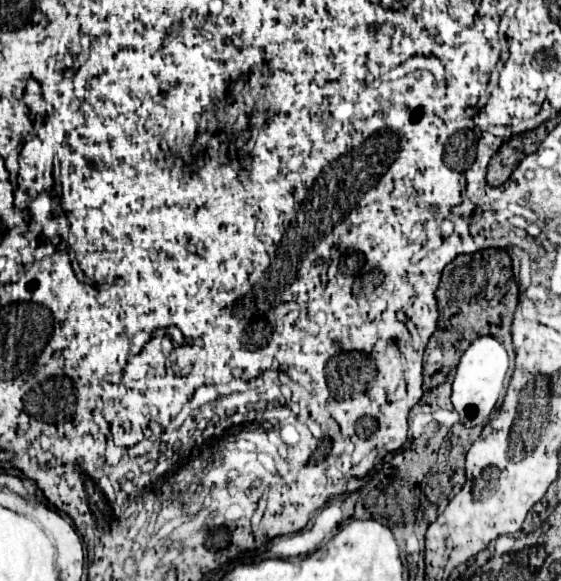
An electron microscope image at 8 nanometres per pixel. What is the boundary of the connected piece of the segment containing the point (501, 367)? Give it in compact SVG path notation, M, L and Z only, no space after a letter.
M482 336L474 340L470 348L462 354L460 364L456 368L454 384L452 384L452 404L460 416L460 422L466 428L474 428L484 420L488 420L502 392L506 372L508 372L508 354L500 346L500 342L496 342L492 336Z

